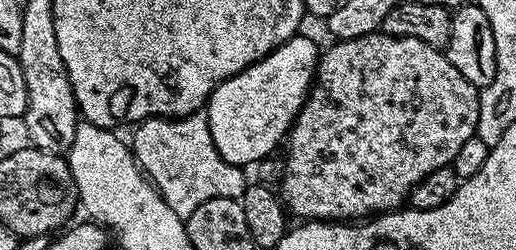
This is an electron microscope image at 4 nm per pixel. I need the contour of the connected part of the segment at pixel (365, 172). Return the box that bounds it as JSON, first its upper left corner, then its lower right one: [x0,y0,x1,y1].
[280,31,478,223]

